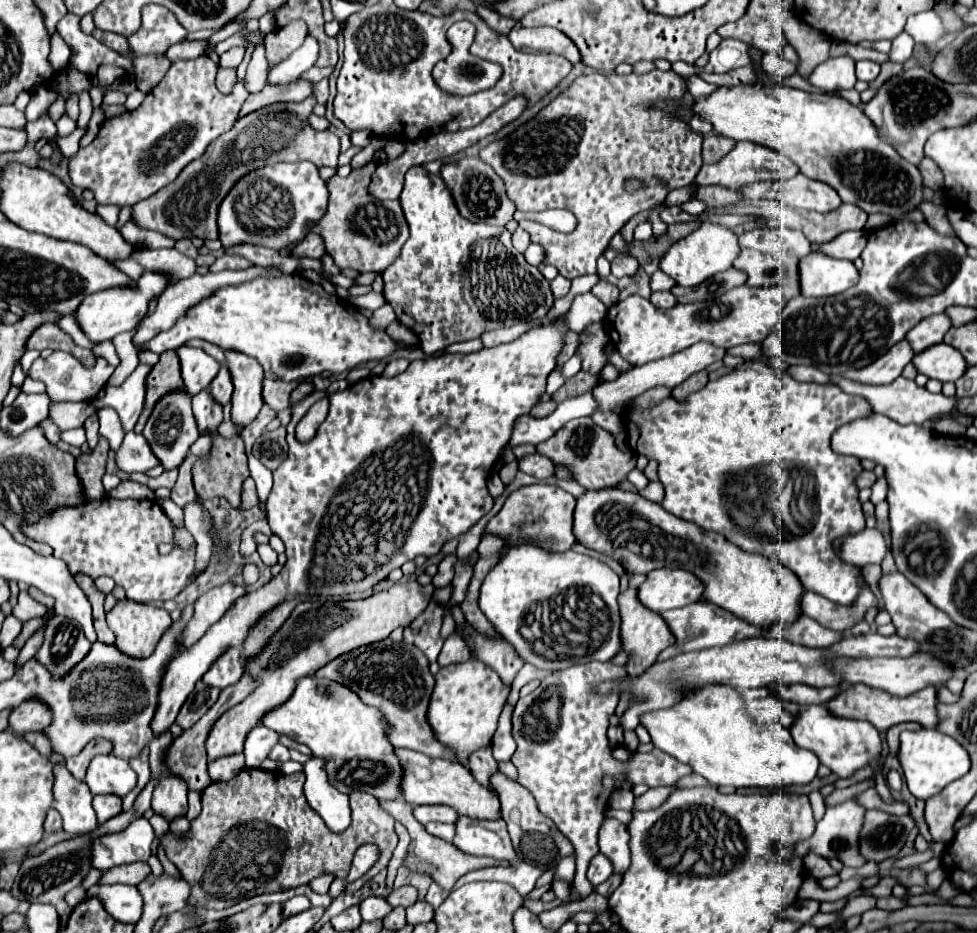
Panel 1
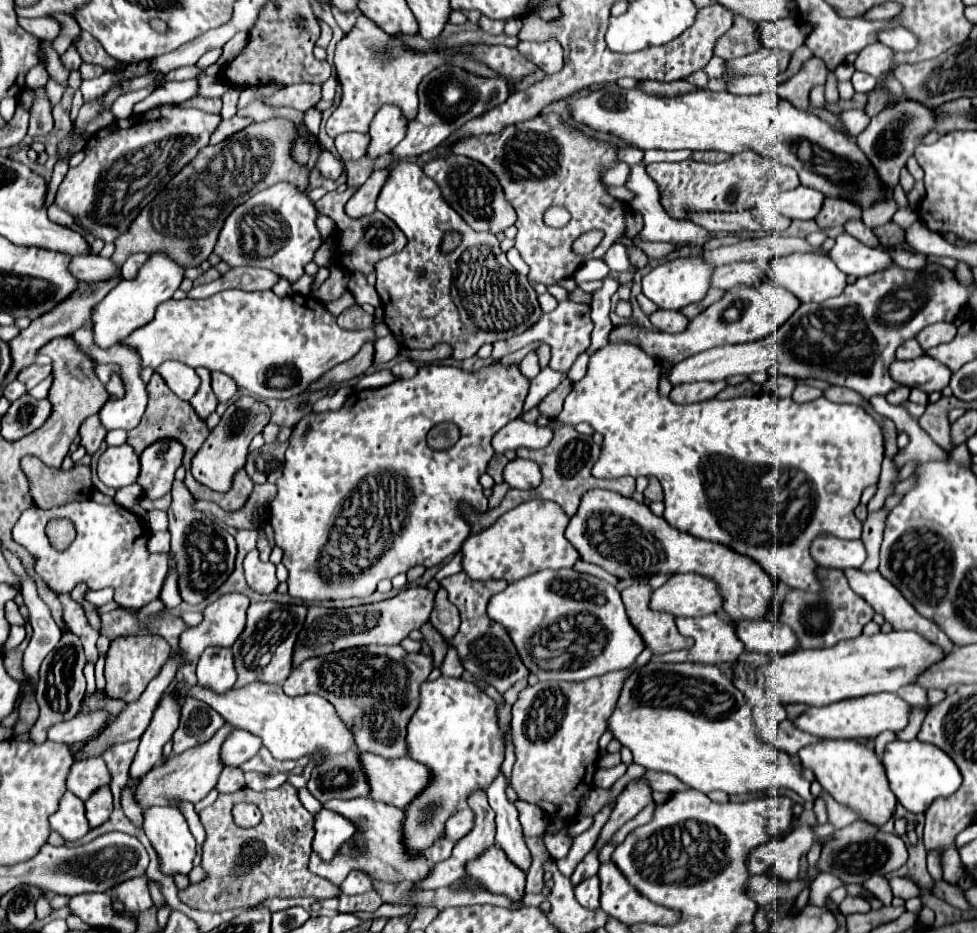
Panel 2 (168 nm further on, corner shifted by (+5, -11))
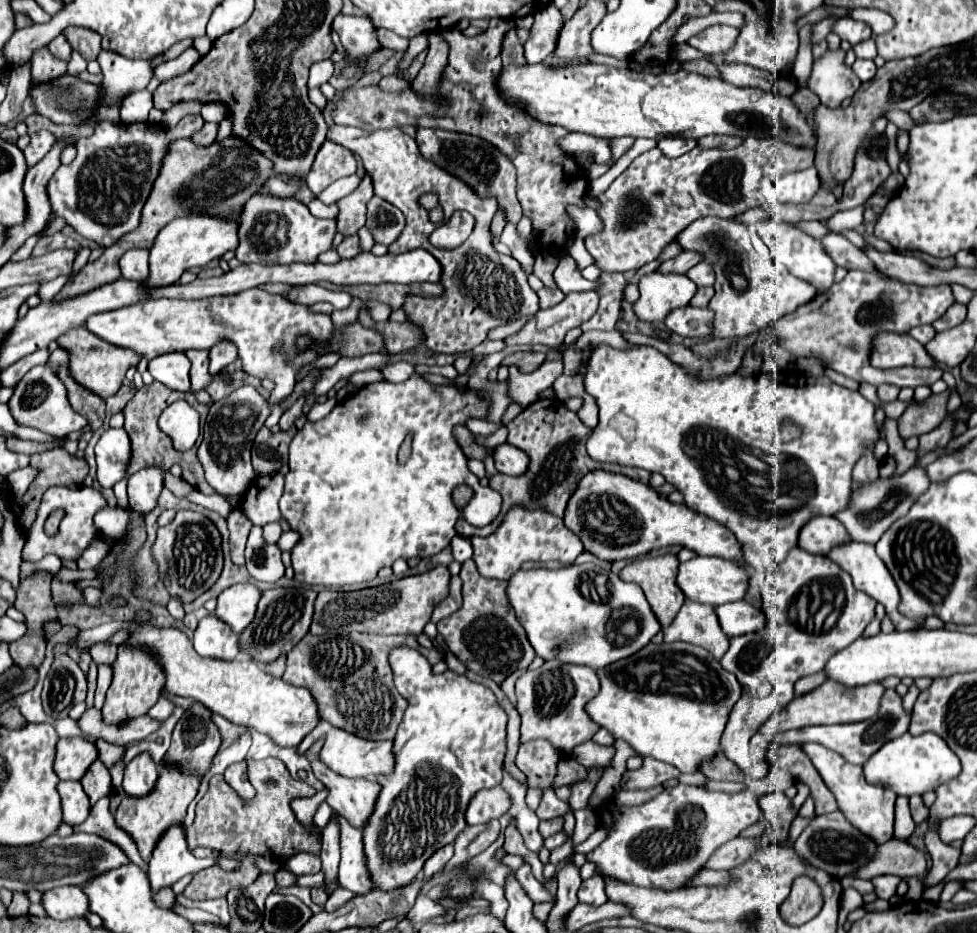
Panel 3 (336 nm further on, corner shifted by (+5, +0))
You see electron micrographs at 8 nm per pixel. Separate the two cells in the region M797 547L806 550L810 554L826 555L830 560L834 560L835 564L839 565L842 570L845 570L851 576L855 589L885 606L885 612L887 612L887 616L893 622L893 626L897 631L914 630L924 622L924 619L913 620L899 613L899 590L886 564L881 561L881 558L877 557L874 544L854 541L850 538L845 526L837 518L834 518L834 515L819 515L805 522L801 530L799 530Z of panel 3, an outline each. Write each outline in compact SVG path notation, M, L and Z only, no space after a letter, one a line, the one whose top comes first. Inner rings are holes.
M819 515L803 524L799 530L797 547L810 554L825 556L835 546L851 539L845 526L834 515Z
M851 539L850 542L839 544L835 546L834 549L829 550L826 556L830 558L830 560L834 560L835 564L839 565L842 570L845 570L845 572L851 576L855 589L867 594L867 596L873 598L877 603L879 602L879 604L885 606L885 612L887 612L887 616L890 618L891 622L893 622L893 626L895 626L897 631L914 630L919 628L924 622L924 619L913 620L899 613L899 590L886 564L881 561L881 558L877 557L874 544L857 542Z

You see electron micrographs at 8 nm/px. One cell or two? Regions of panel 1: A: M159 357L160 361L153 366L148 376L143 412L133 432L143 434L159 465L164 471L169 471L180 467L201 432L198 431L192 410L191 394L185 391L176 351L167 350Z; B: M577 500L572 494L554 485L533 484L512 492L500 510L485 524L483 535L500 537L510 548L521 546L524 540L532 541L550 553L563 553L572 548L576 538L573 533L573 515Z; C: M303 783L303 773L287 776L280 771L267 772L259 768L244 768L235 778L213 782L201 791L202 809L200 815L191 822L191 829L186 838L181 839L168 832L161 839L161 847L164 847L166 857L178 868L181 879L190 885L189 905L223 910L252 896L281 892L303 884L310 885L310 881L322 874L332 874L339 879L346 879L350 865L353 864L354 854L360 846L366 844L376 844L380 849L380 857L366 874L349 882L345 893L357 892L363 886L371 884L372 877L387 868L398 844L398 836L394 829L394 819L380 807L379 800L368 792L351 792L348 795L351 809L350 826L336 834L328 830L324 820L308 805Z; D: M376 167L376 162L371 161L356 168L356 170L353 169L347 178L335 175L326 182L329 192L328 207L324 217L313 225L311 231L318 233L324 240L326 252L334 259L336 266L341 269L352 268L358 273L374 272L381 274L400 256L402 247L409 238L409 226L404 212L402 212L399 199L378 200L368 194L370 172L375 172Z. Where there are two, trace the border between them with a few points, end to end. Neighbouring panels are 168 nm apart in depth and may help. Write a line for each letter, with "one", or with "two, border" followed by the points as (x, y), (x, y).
A: two, border (184, 391), (168, 392), (155, 404), (145, 422), (142, 430), (143, 433)
B: one
C: one
D: one

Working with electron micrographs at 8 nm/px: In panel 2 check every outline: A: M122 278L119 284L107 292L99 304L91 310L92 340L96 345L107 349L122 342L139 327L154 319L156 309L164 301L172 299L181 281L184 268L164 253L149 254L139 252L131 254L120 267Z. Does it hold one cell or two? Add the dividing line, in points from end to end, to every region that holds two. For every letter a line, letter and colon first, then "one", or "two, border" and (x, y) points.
A: two, border (150, 254), (134, 276), (121, 279)

